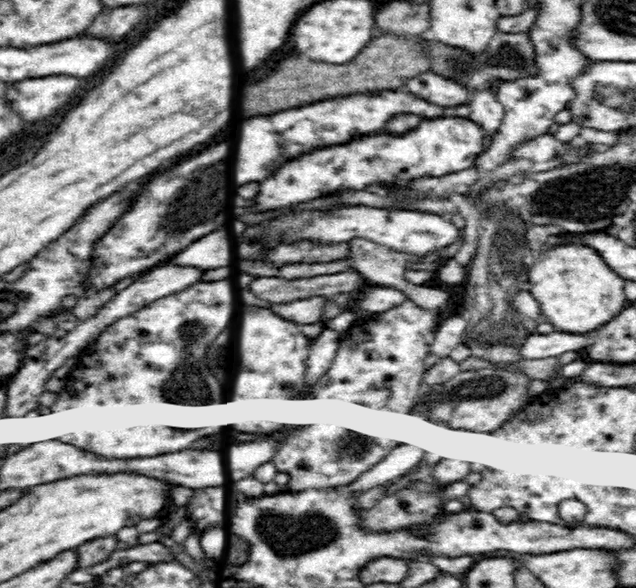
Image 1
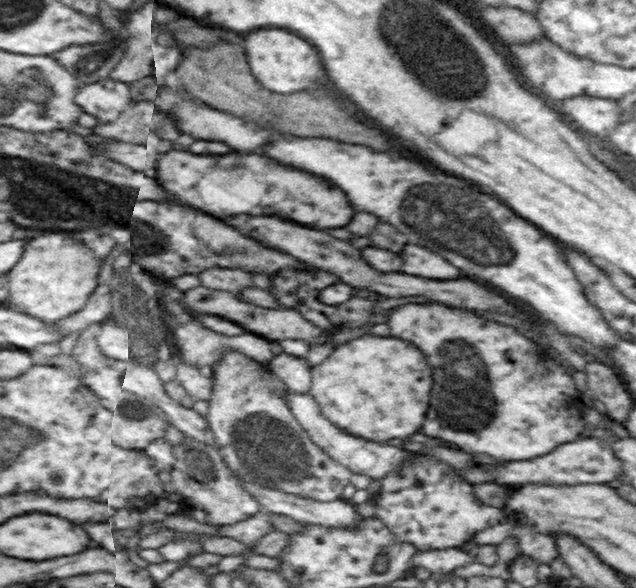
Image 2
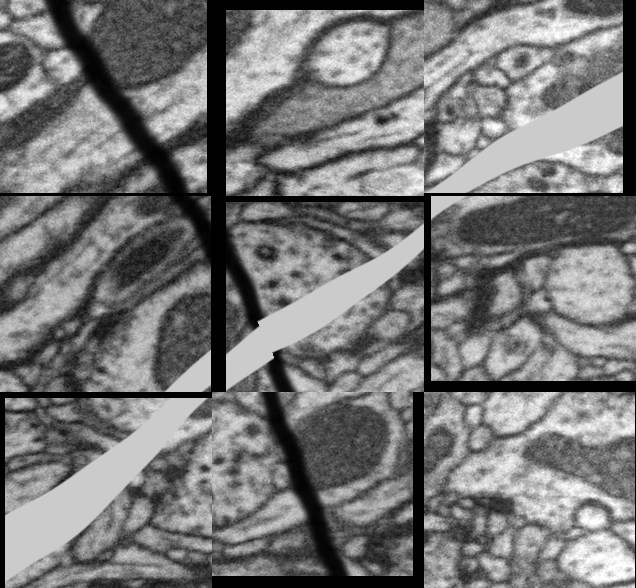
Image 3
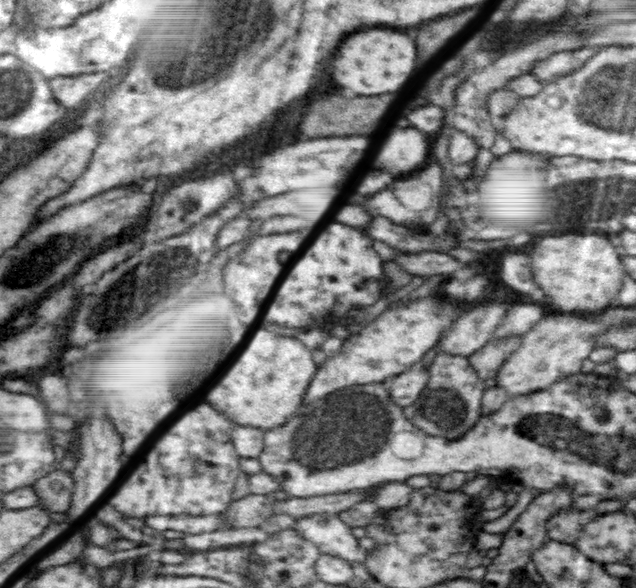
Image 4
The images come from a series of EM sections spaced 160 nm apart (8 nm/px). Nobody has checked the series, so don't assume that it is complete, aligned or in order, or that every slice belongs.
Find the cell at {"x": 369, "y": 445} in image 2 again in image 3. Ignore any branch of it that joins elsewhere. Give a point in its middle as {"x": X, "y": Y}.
{"x": 384, "y": 391}

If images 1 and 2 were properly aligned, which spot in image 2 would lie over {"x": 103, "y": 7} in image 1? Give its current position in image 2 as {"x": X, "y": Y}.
{"x": 549, "y": 32}

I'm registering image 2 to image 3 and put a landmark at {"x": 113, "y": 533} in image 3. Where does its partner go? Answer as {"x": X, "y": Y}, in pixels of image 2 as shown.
{"x": 549, "y": 528}

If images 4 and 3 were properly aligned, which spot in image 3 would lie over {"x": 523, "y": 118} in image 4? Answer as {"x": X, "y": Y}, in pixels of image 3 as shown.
{"x": 502, "y": 112}

